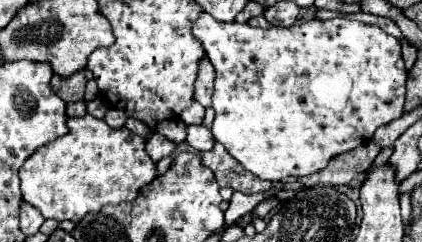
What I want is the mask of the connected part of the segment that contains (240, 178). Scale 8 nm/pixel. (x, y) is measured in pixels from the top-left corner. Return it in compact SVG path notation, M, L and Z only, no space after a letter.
M215 144L213 150L199 154L203 164L215 172L215 178L221 186L231 186L237 192L253 194L253 192L265 192L271 188L271 182L265 182L257 178L255 174L249 174L245 168L241 168L229 152L223 148L223 144Z

